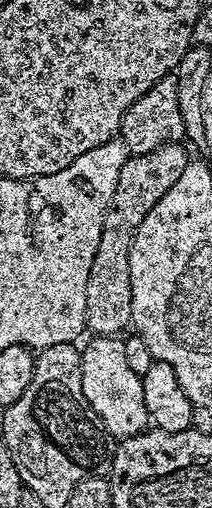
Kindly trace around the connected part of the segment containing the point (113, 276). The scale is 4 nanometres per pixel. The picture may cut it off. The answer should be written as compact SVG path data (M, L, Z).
M181 143L165 144L148 154L131 155L124 170L120 170L120 182L116 182L116 194L112 194L110 208L104 218L100 234L100 246L96 246L96 258L92 258L92 270L88 270L86 291L86 326L99 336L117 337L132 324L132 278L130 277L130 251L136 230L144 222L144 214L172 190L176 178L184 174L191 157L186 156Z

